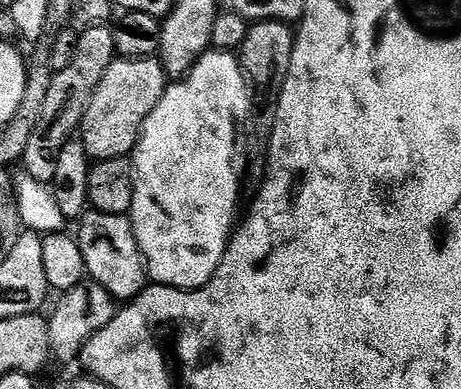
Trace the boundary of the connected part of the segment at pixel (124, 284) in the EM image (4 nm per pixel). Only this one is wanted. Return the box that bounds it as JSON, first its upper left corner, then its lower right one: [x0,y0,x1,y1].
[75,209,147,304]

